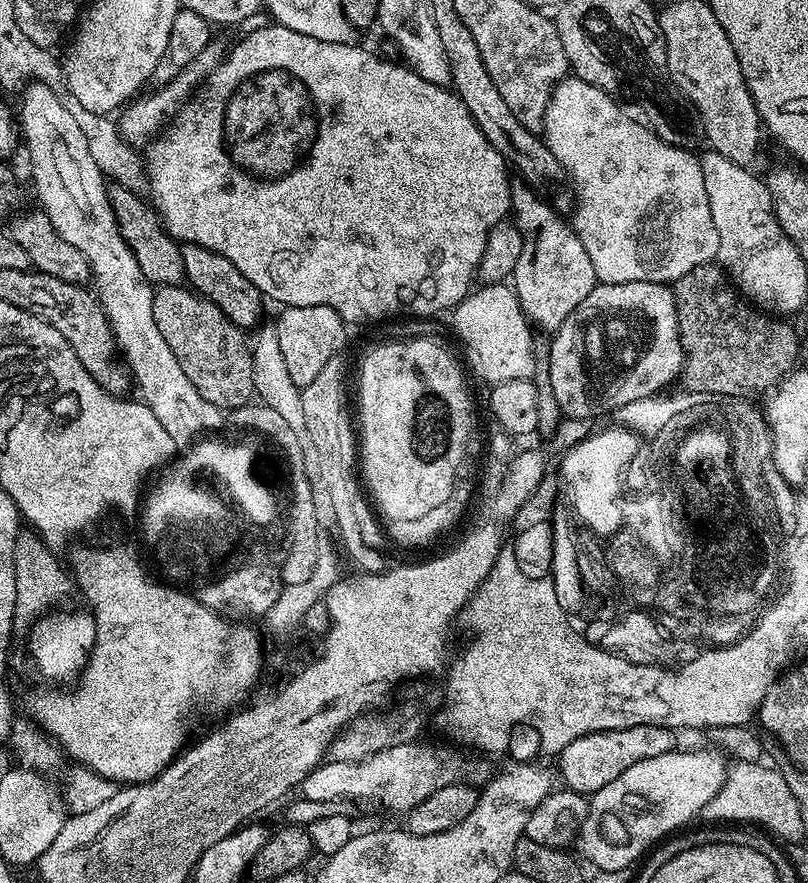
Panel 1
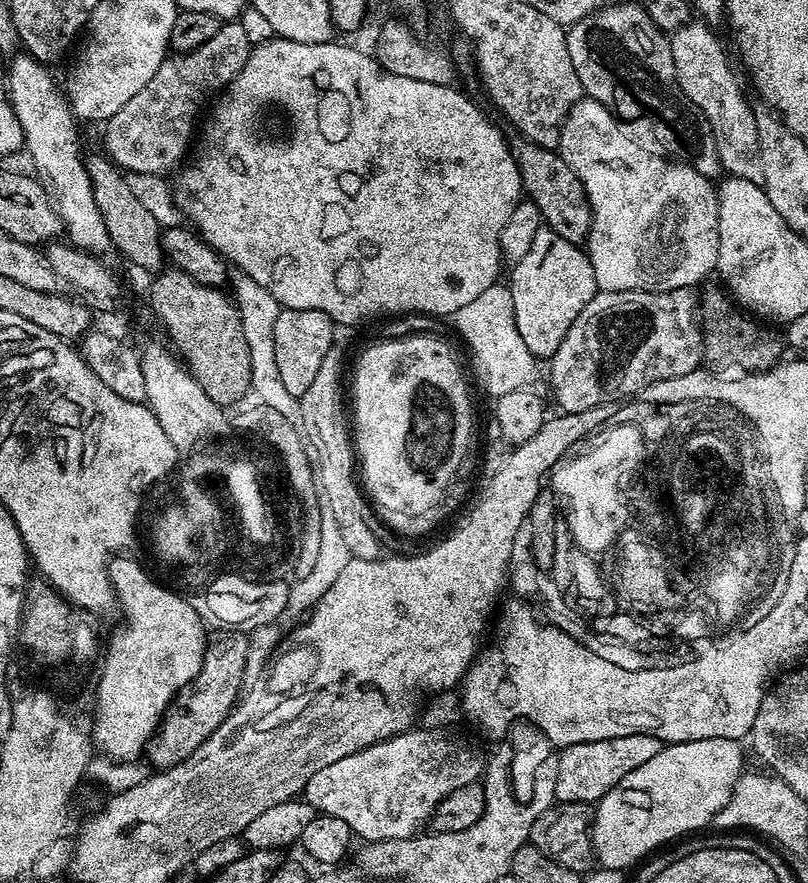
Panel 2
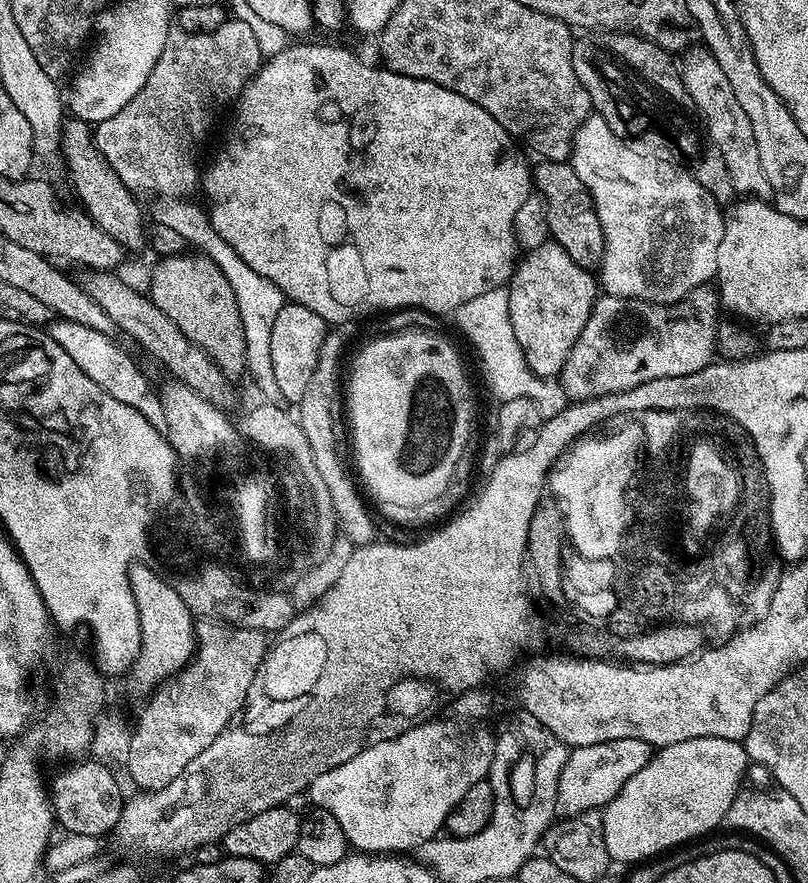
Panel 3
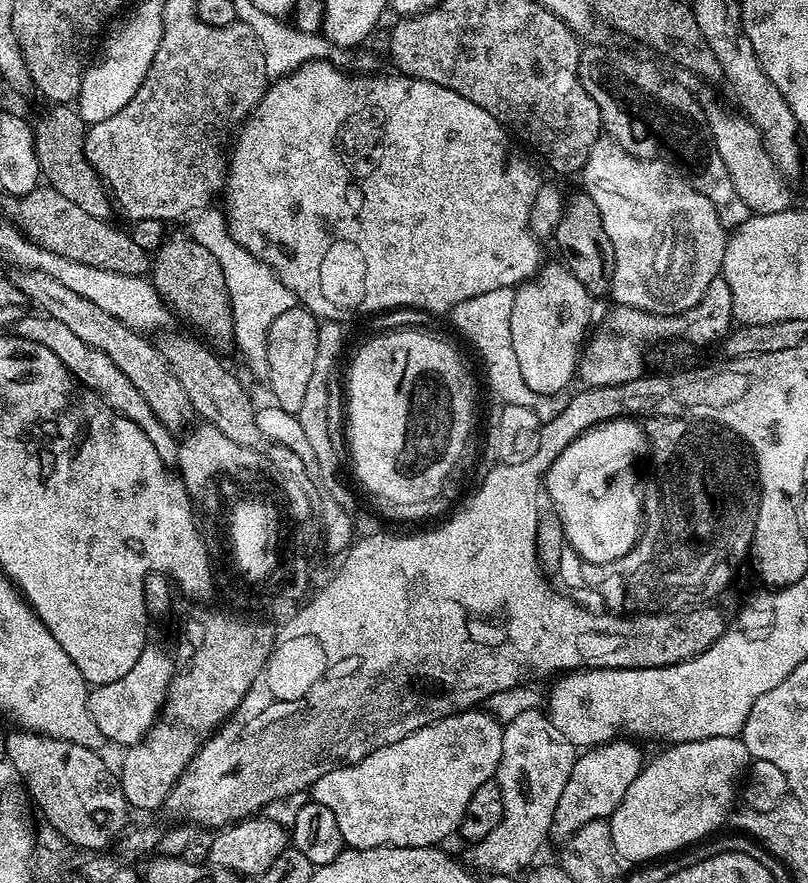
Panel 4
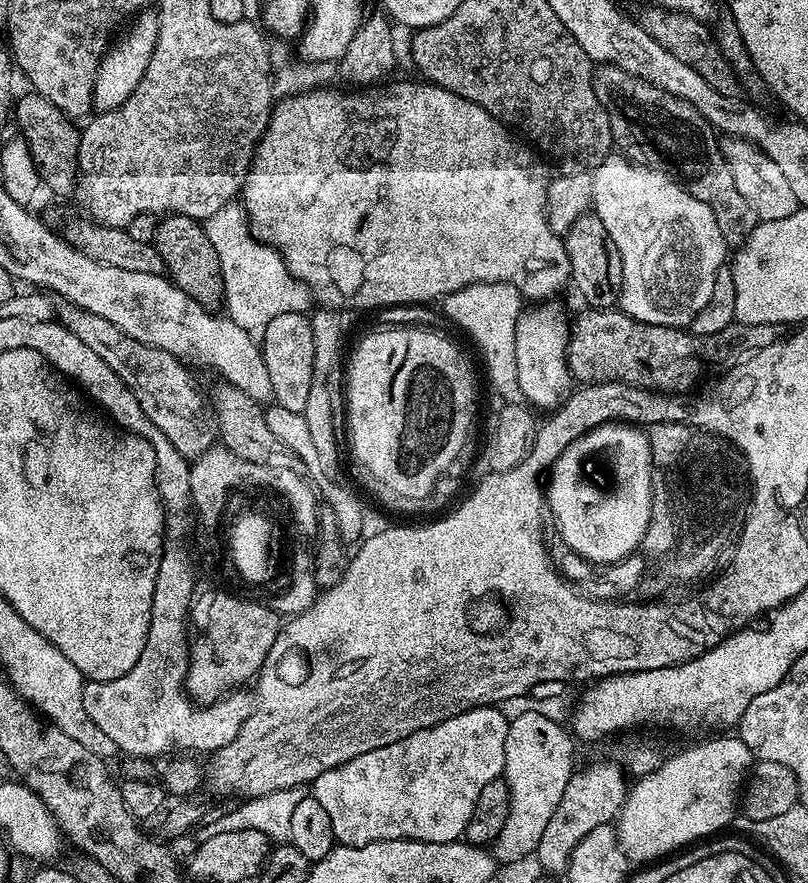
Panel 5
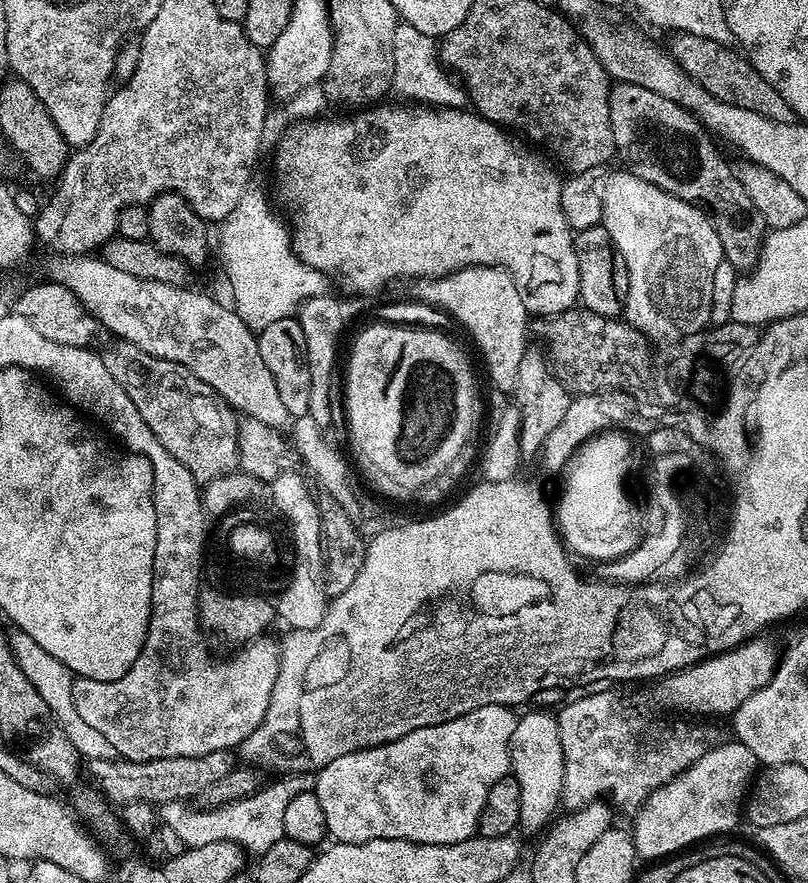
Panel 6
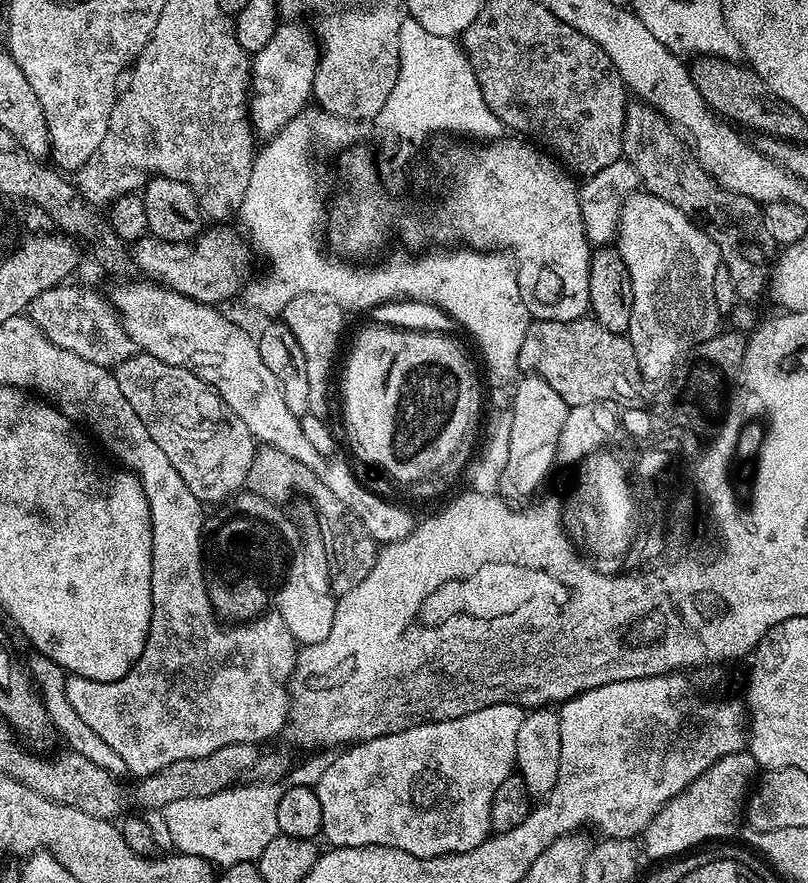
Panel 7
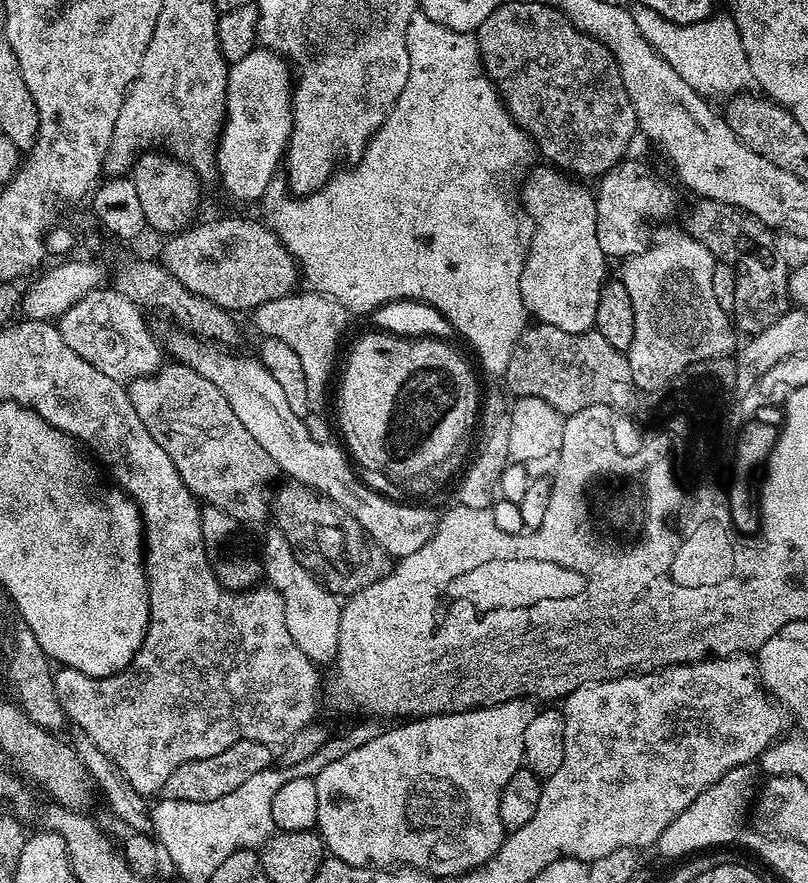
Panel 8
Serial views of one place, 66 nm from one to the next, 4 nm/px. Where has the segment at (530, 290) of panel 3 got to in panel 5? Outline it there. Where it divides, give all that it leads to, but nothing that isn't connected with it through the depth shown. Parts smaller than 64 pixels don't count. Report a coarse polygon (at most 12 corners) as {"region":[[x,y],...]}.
{"region":[[549,298],[514,326],[518,386],[536,410],[574,391],[570,312]]}

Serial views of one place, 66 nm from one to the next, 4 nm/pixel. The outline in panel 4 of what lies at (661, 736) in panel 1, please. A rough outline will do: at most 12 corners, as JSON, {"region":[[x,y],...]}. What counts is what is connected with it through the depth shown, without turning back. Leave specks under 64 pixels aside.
{"region":[[617,738],[581,751],[551,839],[608,820],[646,756]]}

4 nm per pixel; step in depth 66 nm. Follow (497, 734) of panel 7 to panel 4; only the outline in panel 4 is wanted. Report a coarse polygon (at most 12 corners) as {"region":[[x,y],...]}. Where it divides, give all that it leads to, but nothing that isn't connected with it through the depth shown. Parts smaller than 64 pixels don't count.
{"region":[[458,712],[322,774],[350,848],[430,848],[502,758]]}

